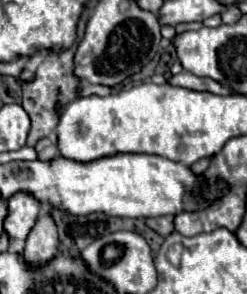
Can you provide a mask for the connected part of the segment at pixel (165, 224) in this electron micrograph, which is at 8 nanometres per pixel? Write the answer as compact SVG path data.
M158 216L158 218L146 218L146 224L158 232L160 236L168 236L174 232L174 216Z

